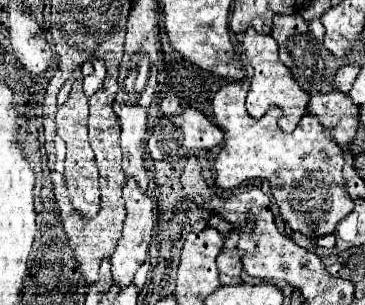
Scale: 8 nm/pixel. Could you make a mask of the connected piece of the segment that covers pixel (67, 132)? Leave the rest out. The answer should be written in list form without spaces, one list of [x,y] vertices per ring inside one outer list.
[[[81,76],[73,82],[69,100],[65,106],[59,108],[55,122],[57,122],[57,134],[67,142],[65,178],[67,178],[67,188],[71,194],[73,208],[89,218],[99,212],[99,172],[95,166],[93,150],[87,142],[87,118],[89,118],[89,106],[87,106],[87,96],[83,92],[83,76]]]

